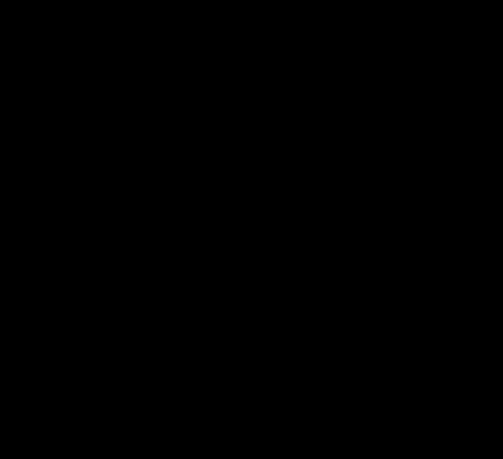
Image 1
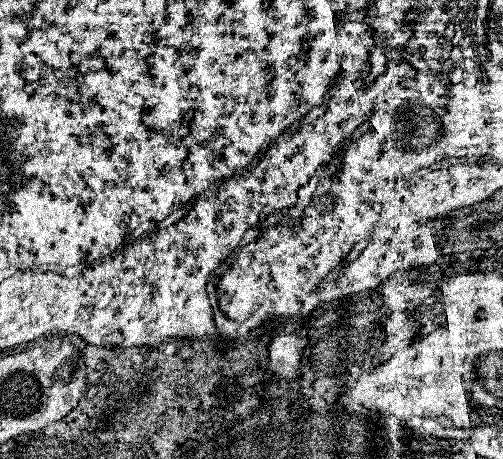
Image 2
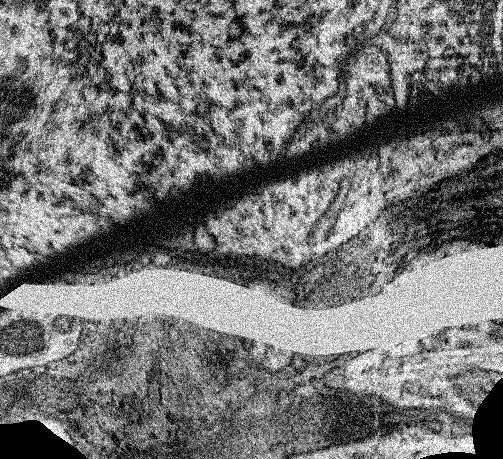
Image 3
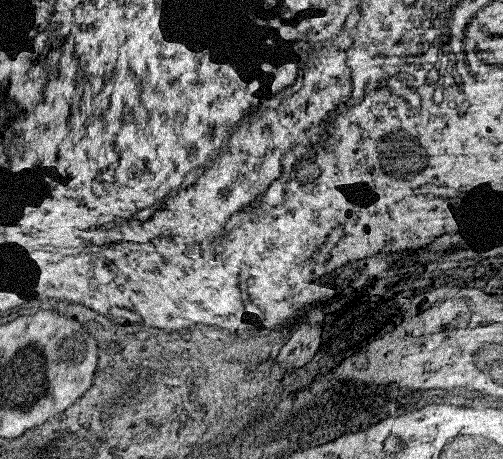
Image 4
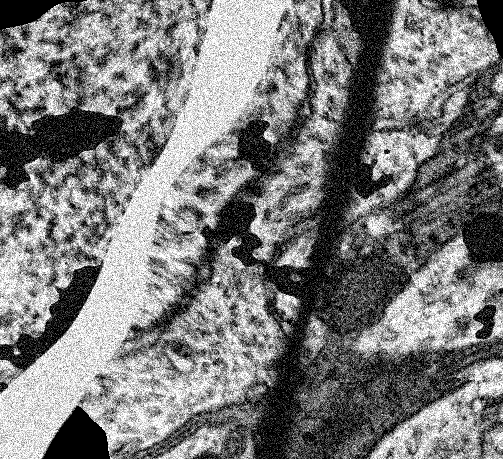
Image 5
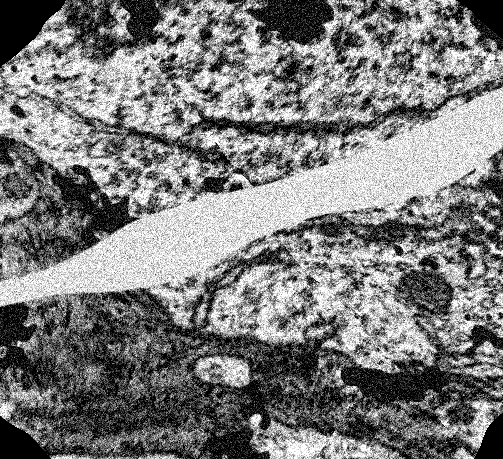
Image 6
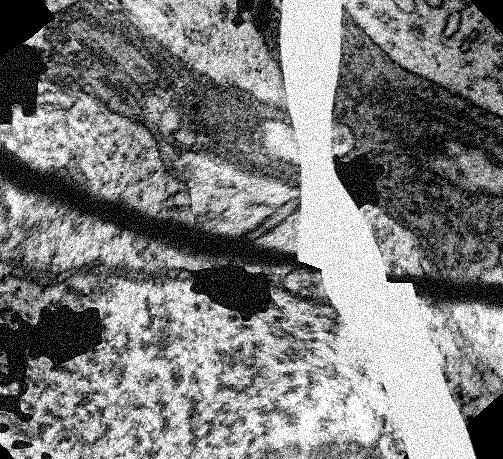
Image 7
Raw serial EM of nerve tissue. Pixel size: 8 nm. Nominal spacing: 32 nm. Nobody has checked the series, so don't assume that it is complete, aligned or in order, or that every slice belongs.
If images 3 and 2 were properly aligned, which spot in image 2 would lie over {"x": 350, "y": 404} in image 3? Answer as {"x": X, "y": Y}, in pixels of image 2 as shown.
{"x": 365, "y": 425}

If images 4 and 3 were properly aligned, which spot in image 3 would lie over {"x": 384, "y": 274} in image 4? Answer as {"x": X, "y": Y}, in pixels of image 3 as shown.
{"x": 387, "y": 240}

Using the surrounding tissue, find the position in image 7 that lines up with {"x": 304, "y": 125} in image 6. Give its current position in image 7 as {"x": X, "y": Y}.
{"x": 137, "y": 276}

